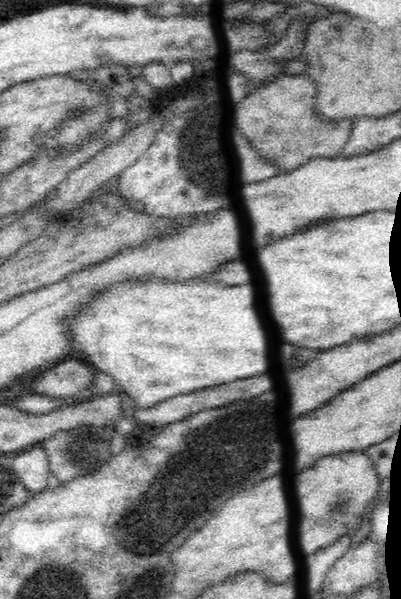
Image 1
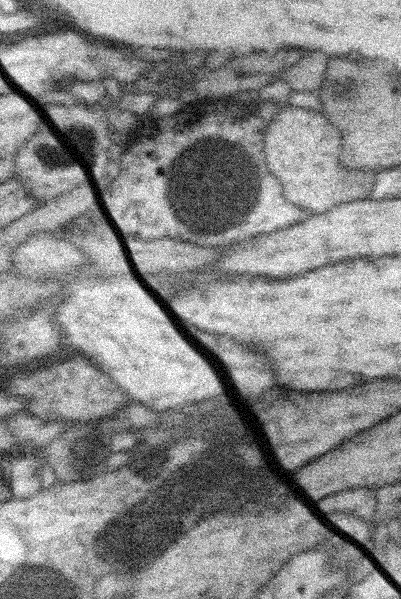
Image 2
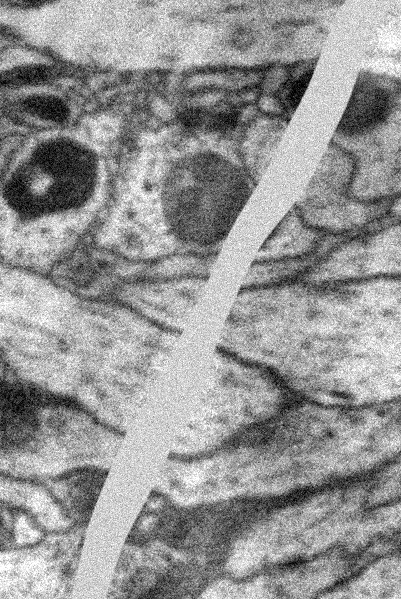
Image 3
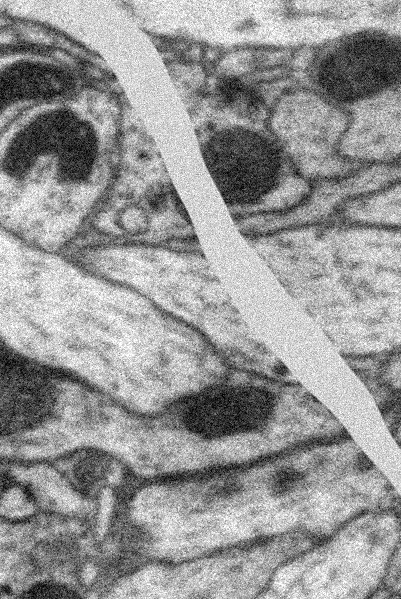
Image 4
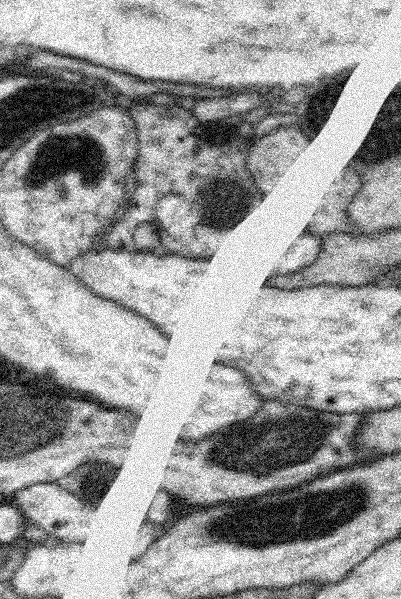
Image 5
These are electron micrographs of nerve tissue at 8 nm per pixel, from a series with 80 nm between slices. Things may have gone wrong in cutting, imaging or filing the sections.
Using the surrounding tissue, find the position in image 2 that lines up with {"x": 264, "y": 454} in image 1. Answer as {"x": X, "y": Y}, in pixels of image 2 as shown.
{"x": 253, "y": 472}

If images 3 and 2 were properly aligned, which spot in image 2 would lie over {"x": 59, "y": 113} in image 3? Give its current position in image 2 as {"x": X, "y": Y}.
{"x": 67, "y": 83}

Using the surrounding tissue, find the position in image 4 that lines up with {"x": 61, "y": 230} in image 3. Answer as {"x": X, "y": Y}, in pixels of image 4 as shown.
{"x": 63, "y": 208}

